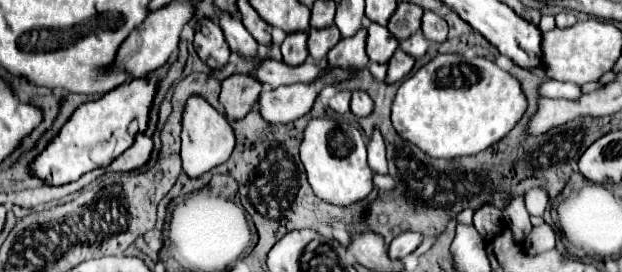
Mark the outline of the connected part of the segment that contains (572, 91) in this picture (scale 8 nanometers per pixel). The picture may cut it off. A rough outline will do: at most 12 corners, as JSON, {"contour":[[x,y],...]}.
{"contour":[[545,80],[539,96],[547,98],[577,98],[579,86]]}

